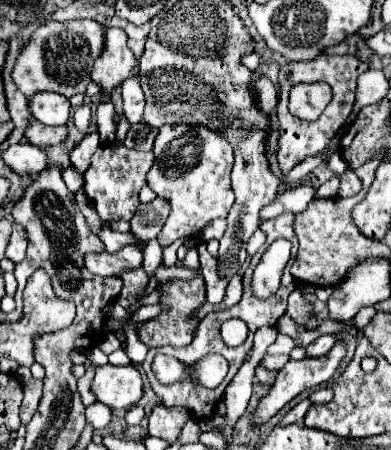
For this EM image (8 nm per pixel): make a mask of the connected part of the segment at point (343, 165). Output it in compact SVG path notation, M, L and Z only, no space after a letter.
M335 153L330 157L328 167L338 175L348 169L347 161L343 159L341 153Z

